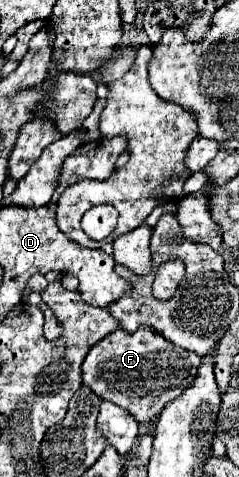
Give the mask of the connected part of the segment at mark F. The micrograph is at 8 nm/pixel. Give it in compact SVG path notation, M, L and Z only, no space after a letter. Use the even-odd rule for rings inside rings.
M140 326L134 334L116 330L100 340L82 362L82 382L102 400L128 410L136 422L154 422L162 408L178 398L198 376L202 356L174 346L148 326Z

